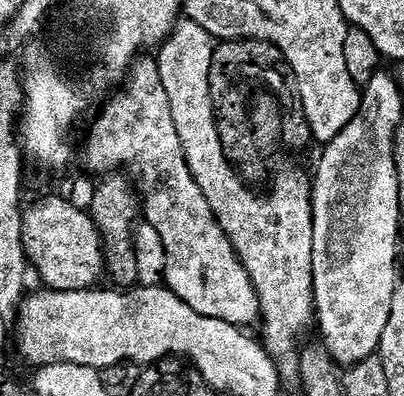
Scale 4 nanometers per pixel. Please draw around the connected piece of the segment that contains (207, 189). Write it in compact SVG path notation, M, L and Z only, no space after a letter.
M177 22L172 34L164 40L158 51L160 84L162 89L166 89L170 113L174 117L174 129L178 129L190 173L194 181L198 181L198 189L202 189L206 201L210 201L216 222L231 241L260 297L260 313L264 323L263 347L278 361L281 376L285 380L295 380L298 375L296 354L301 346L299 335L306 334L308 326L313 326L316 318L316 293L312 288L314 183L305 181L304 176L288 175L277 184L275 194L264 199L253 198L236 182L236 177L221 159L220 144L213 131L211 108L205 91L205 76L213 50L212 36L206 34L198 24Z

